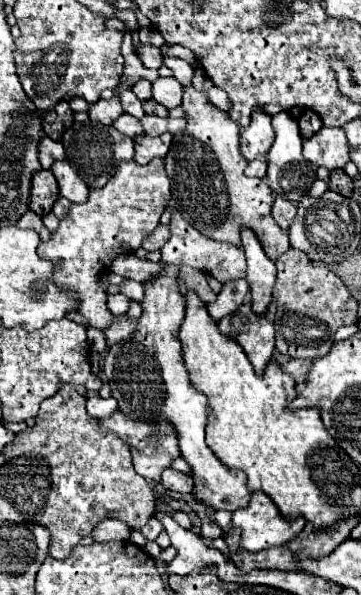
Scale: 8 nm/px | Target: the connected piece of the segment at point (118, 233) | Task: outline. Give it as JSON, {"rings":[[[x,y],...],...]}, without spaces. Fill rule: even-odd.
{"rings":[[[153,159],[147,165],[137,165],[135,161],[121,163],[107,185],[91,191],[87,203],[73,203],[51,239],[39,245],[39,257],[53,263],[53,283],[77,293],[77,309],[87,319],[89,327],[103,329],[103,325],[113,317],[107,309],[107,293],[99,283],[101,273],[117,255],[131,253],[141,247],[141,241],[159,225],[159,217],[169,199],[171,187],[163,159]]]}

